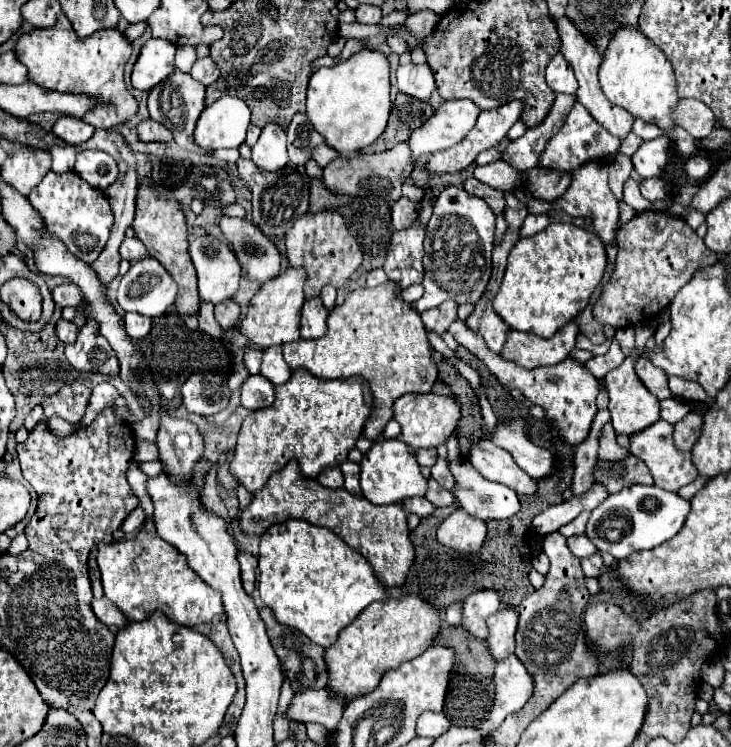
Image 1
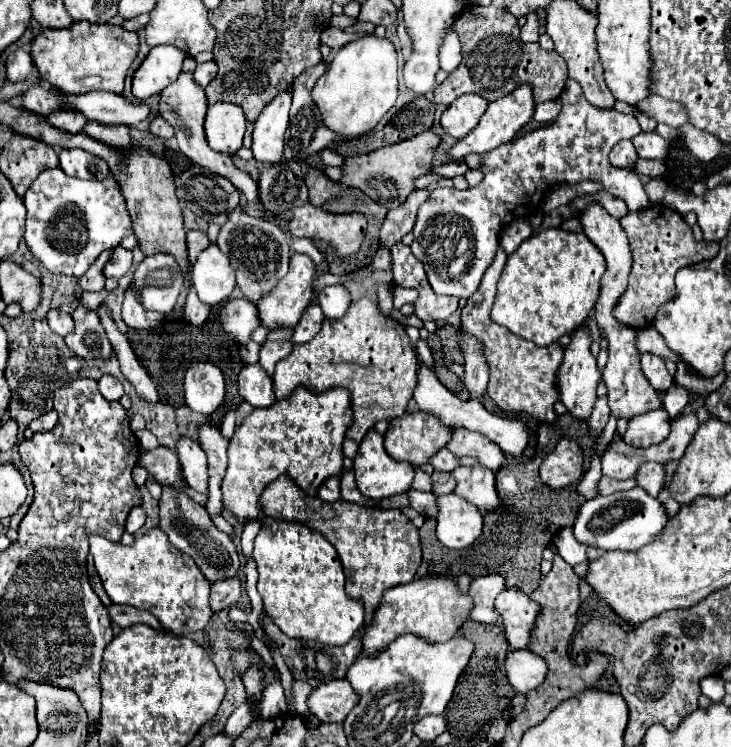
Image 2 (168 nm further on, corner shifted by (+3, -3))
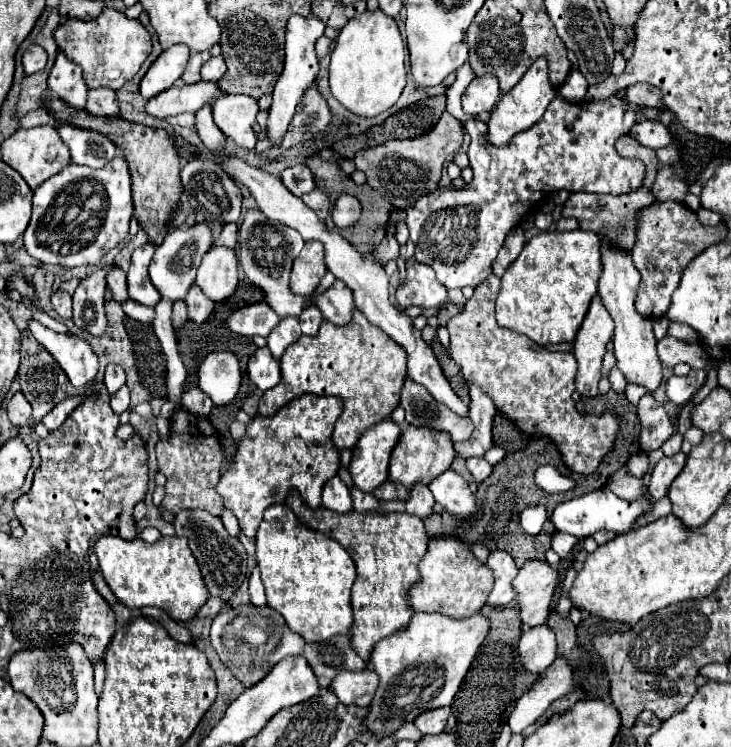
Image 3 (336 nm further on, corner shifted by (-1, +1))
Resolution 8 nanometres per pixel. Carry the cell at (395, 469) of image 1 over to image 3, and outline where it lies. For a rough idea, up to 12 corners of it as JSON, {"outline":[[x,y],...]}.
{"outline":[[391,418],[365,430],[349,472],[363,492],[389,480],[399,440]]}

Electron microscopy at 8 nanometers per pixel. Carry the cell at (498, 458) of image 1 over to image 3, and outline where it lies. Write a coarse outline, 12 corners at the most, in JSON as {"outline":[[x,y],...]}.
{"outline":[[409,378],[401,392],[407,424],[469,440],[473,422],[455,416]]}

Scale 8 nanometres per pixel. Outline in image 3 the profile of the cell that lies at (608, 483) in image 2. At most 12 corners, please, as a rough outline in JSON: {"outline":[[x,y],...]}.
{"outline":[[643,452],[633,454],[626,464],[629,472],[643,478],[649,458]]}

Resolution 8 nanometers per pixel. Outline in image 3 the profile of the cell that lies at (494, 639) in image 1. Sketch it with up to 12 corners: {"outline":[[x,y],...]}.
{"outline":[[527,562],[513,580],[521,622],[541,626],[557,572]]}

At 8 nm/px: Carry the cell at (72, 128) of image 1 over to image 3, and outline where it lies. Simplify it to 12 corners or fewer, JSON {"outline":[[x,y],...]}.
{"outline":[[57,54],[47,86],[83,110],[87,86],[77,64]]}

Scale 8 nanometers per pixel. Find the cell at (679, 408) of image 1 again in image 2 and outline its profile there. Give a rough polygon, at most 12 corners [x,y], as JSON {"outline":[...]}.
{"outline":[[673,384],[663,398],[663,408],[677,418],[691,392]]}

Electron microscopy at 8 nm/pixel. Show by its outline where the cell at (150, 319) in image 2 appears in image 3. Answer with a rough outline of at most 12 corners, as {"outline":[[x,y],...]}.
{"outline":[[153,244],[133,252],[127,272],[129,298],[155,308],[161,300],[149,282]]}

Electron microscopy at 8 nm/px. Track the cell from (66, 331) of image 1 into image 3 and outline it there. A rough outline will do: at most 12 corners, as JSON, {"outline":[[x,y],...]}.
{"outline":[[65,292],[51,296],[55,312],[71,318],[71,296]]}

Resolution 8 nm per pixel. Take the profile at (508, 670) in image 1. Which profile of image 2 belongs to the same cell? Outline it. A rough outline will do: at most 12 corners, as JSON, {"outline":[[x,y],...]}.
{"outline":[[529,648],[509,650],[507,678],[517,692],[543,684],[547,662]]}

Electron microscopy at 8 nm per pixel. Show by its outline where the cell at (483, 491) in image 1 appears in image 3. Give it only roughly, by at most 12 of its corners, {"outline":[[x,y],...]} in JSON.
{"outline":[[467,458],[467,470],[477,484],[489,478],[491,464],[485,458]]}

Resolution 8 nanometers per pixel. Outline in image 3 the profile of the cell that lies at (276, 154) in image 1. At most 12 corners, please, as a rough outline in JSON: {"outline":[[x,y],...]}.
{"outline":[[317,16],[287,22],[285,68],[267,118],[271,148],[279,148],[297,104],[315,82]]}

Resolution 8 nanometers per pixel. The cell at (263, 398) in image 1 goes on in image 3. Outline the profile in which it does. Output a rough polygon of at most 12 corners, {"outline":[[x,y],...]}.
{"outline":[[267,348],[249,358],[247,376],[261,392],[279,384],[281,368]]}

